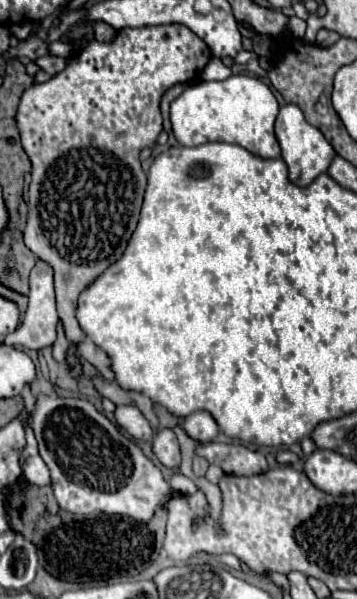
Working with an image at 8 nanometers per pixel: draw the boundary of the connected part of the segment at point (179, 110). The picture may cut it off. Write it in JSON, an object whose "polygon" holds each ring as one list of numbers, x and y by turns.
{"polygon":[[231,75,225,81,189,85,171,103,171,125,175,139,185,147,197,147,203,143,233,143,261,159,275,159,281,157,281,147,273,131,277,113,279,103,263,81,249,75]]}

